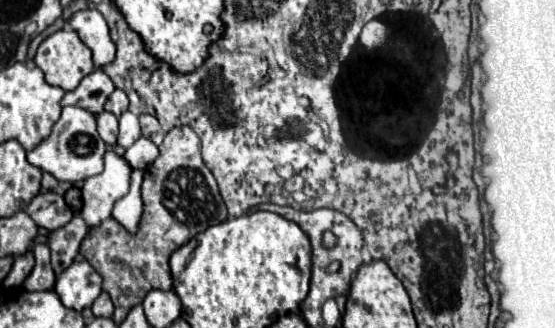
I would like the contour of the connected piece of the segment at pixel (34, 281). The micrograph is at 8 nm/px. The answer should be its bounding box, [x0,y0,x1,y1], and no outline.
[24,243,56,291]

